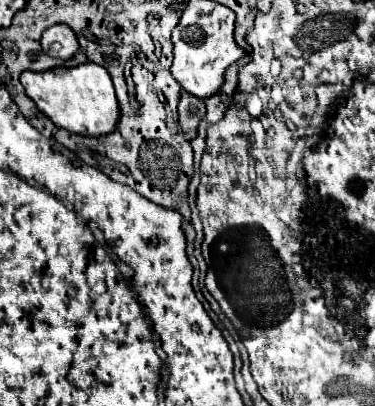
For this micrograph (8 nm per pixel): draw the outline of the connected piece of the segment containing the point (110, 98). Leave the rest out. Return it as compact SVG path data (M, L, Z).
M84 63L68 69L64 75L56 75L54 71L24 71L20 75L20 81L26 89L26 95L54 125L70 133L88 137L108 135L116 129L116 123L120 119L120 103L114 93L114 83L102 65Z

